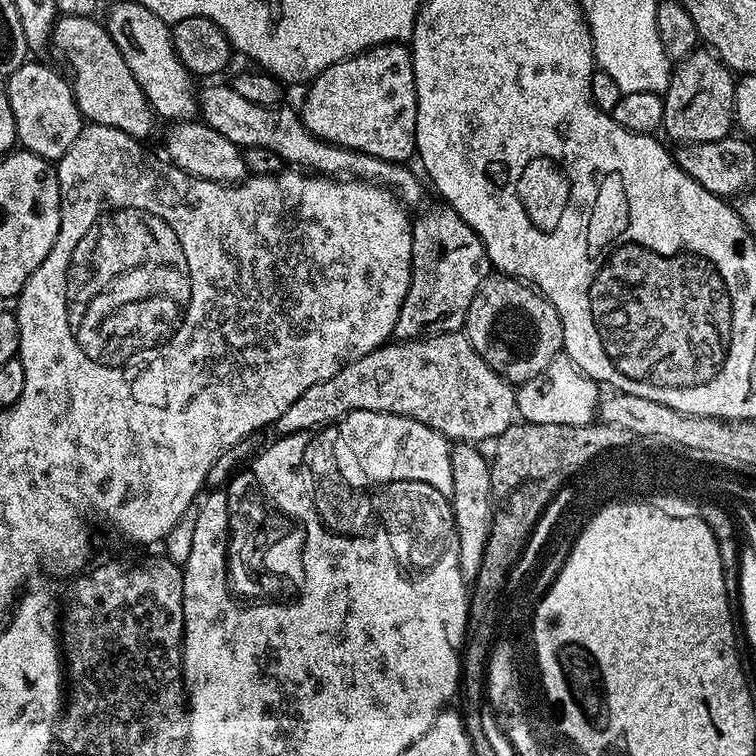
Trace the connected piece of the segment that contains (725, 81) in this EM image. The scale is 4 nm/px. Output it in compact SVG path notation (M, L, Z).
M711 50L691 52L687 58L675 65L668 77L668 89L663 92L664 122L662 132L677 145L701 144L722 140L734 128L734 90L736 80L733 73Z

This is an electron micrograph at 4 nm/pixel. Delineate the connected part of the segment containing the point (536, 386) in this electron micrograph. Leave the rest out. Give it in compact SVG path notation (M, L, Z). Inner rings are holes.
M561 354L549 362L546 370L542 370L542 374L534 374L534 378L530 378L516 388L516 411L519 419L526 424L582 426L586 420L598 414L598 405L601 399L601 385L586 375L569 356Z

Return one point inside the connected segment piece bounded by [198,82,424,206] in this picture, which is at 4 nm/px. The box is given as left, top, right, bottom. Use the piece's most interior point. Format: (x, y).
(251, 126)

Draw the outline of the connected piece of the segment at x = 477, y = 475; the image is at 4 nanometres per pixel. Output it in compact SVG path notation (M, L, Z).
M458 442L451 452L451 484L452 513L455 516L456 533L459 538L459 562L463 578L466 582L476 579L481 568L482 556L485 552L486 538L490 534L490 526L494 518L492 505L492 487L490 486L491 467L485 455L475 445Z

